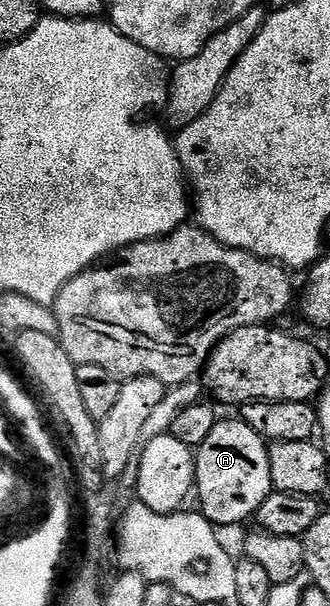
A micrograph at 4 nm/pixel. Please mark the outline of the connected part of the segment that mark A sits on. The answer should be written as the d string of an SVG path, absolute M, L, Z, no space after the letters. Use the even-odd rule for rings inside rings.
M233 416L226 422L219 420L215 428L211 428L207 440L196 447L195 457L195 498L201 501L200 513L218 528L237 526L248 518L250 521L263 500L274 493L269 446L257 435L255 428L242 422L240 417Z

